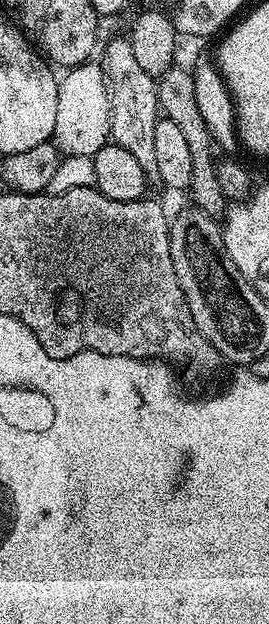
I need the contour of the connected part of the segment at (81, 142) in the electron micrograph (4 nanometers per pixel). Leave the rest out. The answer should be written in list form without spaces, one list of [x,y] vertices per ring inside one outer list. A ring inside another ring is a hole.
[[[89,61],[67,70],[59,80],[57,89],[56,127],[53,141],[65,156],[93,157],[110,139],[111,107],[107,85],[99,62]]]

